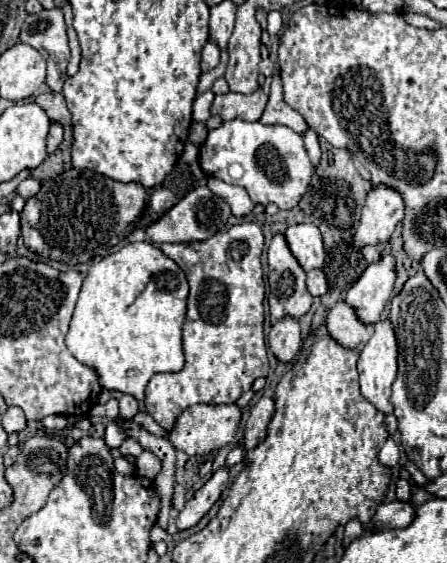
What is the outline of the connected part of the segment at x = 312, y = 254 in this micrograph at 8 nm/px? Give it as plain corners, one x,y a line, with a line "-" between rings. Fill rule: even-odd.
296,224
286,230
286,240
300,262
300,266
310,272
314,268
322,268
326,252
322,244
322,234
314,224

